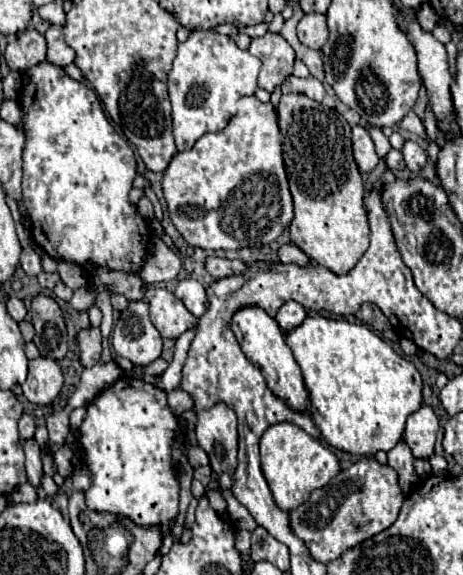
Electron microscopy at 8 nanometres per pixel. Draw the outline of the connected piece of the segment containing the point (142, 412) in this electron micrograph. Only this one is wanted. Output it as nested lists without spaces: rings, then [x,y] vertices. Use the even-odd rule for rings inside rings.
[[[121,376],[115,384],[111,384],[109,388],[105,388],[103,392],[99,392],[95,396],[95,400],[87,406],[87,418],[83,420],[81,428],[79,428],[79,444],[83,448],[83,460],[85,464],[89,466],[91,474],[93,474],[93,484],[89,486],[89,490],[85,492],[85,500],[87,500],[87,506],[91,510],[97,510],[97,512],[113,512],[113,514],[121,514],[121,516],[127,516],[131,518],[133,522],[139,522],[139,526],[159,526],[165,532],[171,530],[169,526],[169,520],[177,518],[177,510],[179,510],[179,482],[175,478],[175,470],[173,470],[173,464],[171,464],[171,444],[175,438],[181,438],[181,428],[179,428],[179,420],[177,416],[169,410],[167,406],[167,394],[163,390],[159,390],[157,386],[153,384],[147,384],[143,380],[137,380],[133,376]]]

